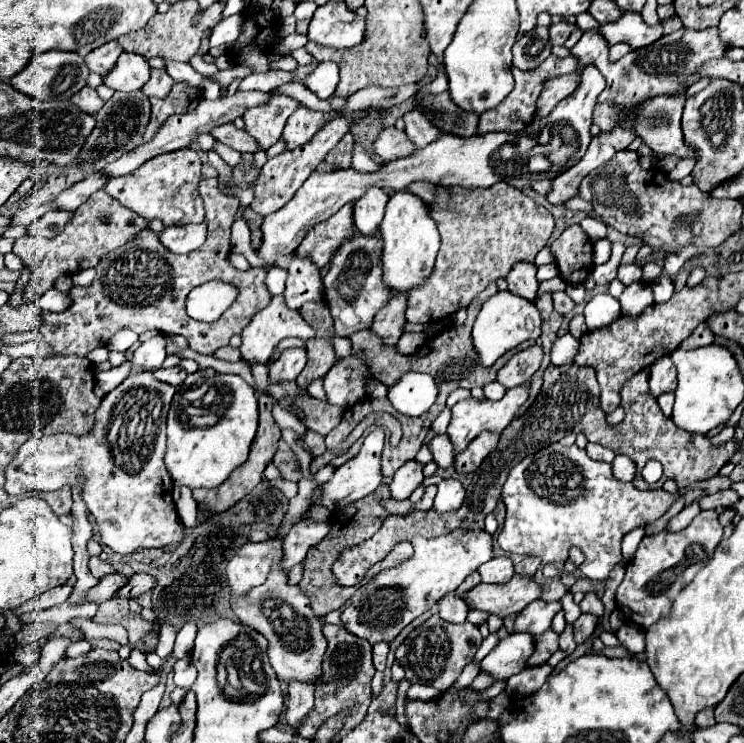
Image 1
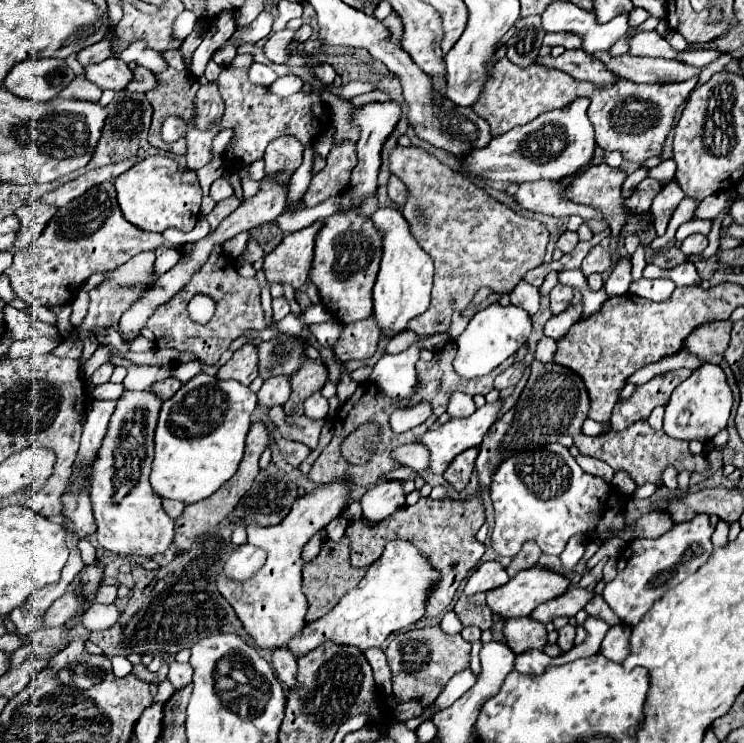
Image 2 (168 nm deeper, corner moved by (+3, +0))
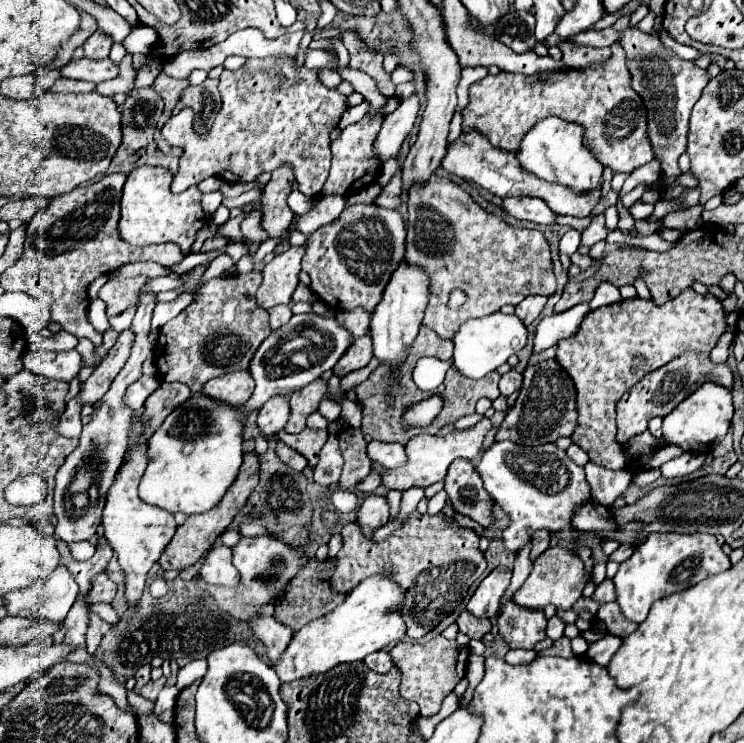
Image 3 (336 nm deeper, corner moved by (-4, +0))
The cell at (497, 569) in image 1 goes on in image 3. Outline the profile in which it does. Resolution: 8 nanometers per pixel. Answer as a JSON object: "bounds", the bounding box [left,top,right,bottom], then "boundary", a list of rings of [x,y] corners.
{"bounds":[466,567,512,617],"boundary":[[[496,567],[476,589],[476,593],[472,595],[470,603],[466,605],[468,611],[476,617],[494,617],[500,605],[500,597],[504,595],[504,591],[510,585],[510,577],[512,571],[504,569],[504,567]]]}

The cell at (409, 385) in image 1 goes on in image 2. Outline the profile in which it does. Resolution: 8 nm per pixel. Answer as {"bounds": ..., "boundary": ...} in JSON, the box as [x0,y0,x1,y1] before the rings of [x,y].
{"bounds":[371,333,451,399],"boundary":[[[437,333],[429,337],[419,337],[417,343],[409,345],[403,353],[397,355],[383,355],[371,373],[371,381],[379,385],[393,399],[411,399],[417,385],[415,363],[419,361],[421,351],[435,351],[449,343],[451,337],[447,333]]]}

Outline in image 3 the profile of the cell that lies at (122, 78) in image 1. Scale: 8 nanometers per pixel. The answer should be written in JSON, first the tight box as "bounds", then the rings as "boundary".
{"bounds":[62,57,118,83],"boundary":[[[82,57],[80,61],[66,63],[62,67],[62,77],[92,81],[92,83],[102,83],[102,81],[108,81],[108,79],[118,77],[118,65],[112,63],[110,59],[92,61],[92,59]]]}

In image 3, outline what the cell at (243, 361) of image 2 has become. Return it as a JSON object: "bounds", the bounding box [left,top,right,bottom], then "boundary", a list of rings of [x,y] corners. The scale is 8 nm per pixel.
{"bounds":[202,369,254,405],"boundary":[[[248,369],[214,377],[202,389],[204,395],[210,395],[214,399],[222,399],[224,403],[230,403],[230,405],[244,403],[252,395],[252,391],[254,391],[254,379]]]}

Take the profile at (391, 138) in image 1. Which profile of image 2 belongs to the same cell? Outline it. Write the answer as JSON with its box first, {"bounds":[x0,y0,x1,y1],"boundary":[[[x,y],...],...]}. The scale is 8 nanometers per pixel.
{"bounds":[389,145,549,335],"boundary":[[[397,145],[389,161],[391,173],[407,187],[407,203],[401,213],[419,247],[435,263],[431,307],[409,321],[411,331],[419,335],[447,333],[453,307],[461,313],[467,311],[481,287],[491,287],[495,293],[511,291],[527,271],[543,263],[549,241],[549,231],[543,223],[517,215],[419,147]]]}

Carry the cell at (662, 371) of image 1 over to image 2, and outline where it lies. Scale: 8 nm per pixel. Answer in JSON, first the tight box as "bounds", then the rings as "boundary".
{"bounds":[611,369,693,431],"boundary":[[[675,369],[661,375],[655,375],[649,383],[637,387],[629,399],[617,401],[611,417],[611,429],[621,431],[633,425],[635,421],[647,419],[651,411],[659,405],[667,405],[673,389],[683,383],[693,373],[693,369]]]}

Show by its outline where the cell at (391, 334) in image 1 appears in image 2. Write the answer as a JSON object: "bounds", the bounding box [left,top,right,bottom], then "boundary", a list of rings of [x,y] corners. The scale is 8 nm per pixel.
{"bounds":[333,317,379,363],"boundary":[[[373,317],[343,325],[339,339],[333,345],[335,359],[347,363],[351,359],[369,359],[375,355],[379,343],[379,327]]]}

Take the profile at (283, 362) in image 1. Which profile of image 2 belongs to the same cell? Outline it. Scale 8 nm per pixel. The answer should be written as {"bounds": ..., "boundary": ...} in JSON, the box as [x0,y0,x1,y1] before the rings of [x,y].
{"bounds":[257,377,289,409],"boundary":[[[273,377],[263,383],[263,387],[257,391],[257,403],[271,409],[273,405],[285,405],[289,399],[289,379],[287,377]]]}

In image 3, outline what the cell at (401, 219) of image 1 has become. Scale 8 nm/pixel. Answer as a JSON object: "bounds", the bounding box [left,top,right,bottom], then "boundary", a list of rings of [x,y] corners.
{"bounds":[370,261,430,367],"boundary":[[[400,261],[400,265],[396,267],[396,271],[390,277],[390,283],[384,289],[382,301],[378,303],[376,311],[372,313],[372,323],[370,323],[370,335],[372,335],[372,343],[374,343],[374,357],[378,357],[380,361],[390,363],[392,367],[398,367],[406,355],[408,355],[408,347],[412,345],[412,341],[416,339],[426,307],[428,307],[428,299],[430,299],[430,277],[428,273],[418,265],[410,265],[406,261]]]}

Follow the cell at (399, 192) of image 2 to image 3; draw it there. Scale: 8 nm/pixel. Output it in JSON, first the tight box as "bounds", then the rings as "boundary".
{"bounds":[376,175,402,209],"boundary":[[[394,175],[390,183],[382,189],[380,197],[376,199],[376,205],[382,205],[386,209],[396,209],[402,203],[402,179],[400,175]]]}

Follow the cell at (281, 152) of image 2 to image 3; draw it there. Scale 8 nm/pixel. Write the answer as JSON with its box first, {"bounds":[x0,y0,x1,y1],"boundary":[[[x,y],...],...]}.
{"bounds":[262,165,294,237],"boundary":[[[280,165],[272,171],[272,179],[264,187],[264,199],[262,199],[262,227],[270,237],[280,237],[288,229],[294,213],[288,207],[288,195],[292,193],[294,183],[294,167]]]}

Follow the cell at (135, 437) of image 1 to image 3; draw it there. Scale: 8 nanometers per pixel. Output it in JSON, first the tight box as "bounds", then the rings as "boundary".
{"bounds":[102,417,176,605],"boundary":[[[132,417],[124,463],[118,469],[112,487],[108,489],[106,507],[102,513],[104,537],[108,541],[108,545],[116,551],[118,563],[126,573],[128,605],[134,605],[138,601],[138,597],[142,597],[142,591],[146,585],[146,575],[148,575],[150,567],[160,559],[160,555],[166,549],[166,543],[170,543],[176,533],[174,515],[170,515],[162,507],[144,503],[138,495],[138,485],[140,485],[140,479],[142,479],[142,475],[146,471],[146,463],[148,463],[148,455],[146,455],[148,439],[144,439],[144,429],[146,429],[146,421],[142,417]]]}

